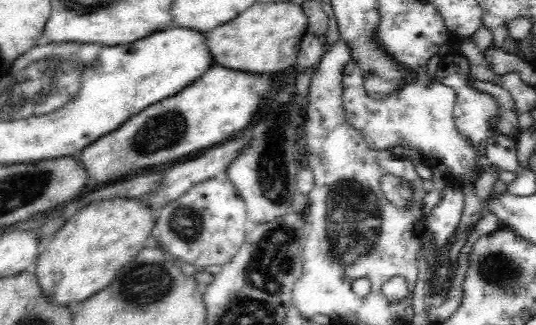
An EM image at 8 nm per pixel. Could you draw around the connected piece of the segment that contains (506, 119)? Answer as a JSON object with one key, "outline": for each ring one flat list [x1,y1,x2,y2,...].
{"outline":[[469,77,469,84,471,84,473,88,477,88,495,96,495,100,500,107,500,113,495,125,495,132,503,136,515,138,520,131,515,101,511,93,498,84,475,81,472,77]]}

